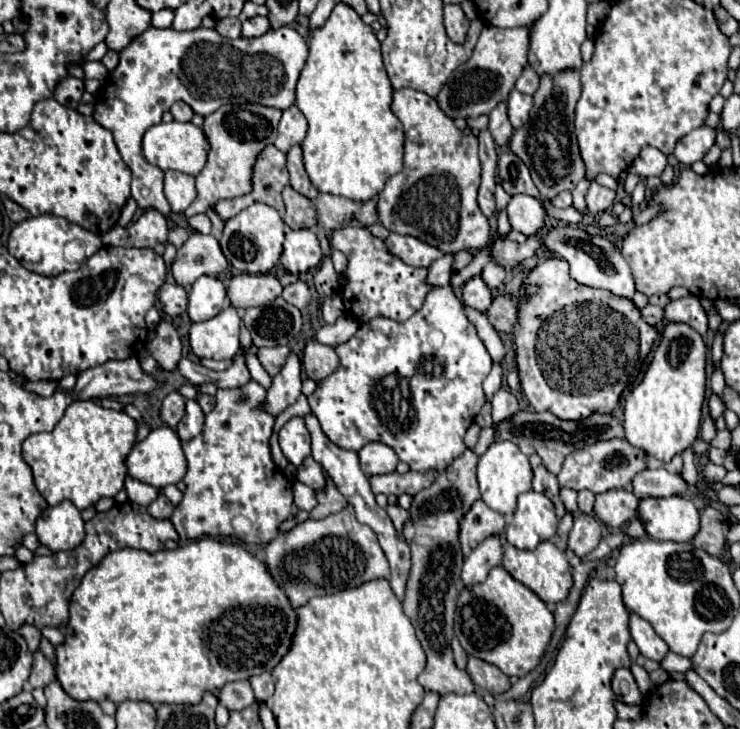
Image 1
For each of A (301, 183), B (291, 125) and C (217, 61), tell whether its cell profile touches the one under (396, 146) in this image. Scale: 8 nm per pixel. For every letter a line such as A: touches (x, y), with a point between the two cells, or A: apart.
A: touches (306, 171)
B: touches (305, 119)
C: touches (301, 72)

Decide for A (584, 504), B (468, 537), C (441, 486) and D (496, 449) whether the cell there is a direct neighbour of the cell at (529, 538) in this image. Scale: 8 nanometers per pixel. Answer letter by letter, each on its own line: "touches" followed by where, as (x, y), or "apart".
A: apart
B: touches (505, 528)
C: apart
D: touches (516, 501)

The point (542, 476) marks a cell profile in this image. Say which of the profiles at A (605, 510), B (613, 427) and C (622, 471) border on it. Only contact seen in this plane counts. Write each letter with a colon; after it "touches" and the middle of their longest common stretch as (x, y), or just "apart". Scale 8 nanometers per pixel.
A: apart
B: touches (548, 469)
C: touches (558, 481)

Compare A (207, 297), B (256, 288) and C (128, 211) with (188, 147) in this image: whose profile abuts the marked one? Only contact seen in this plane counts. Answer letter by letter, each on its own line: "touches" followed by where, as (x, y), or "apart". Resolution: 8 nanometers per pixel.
A: apart
B: apart
C: apart

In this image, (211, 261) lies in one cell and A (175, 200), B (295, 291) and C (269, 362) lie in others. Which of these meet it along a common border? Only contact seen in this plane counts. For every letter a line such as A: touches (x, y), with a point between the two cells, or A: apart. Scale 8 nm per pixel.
A: apart
B: apart
C: apart

